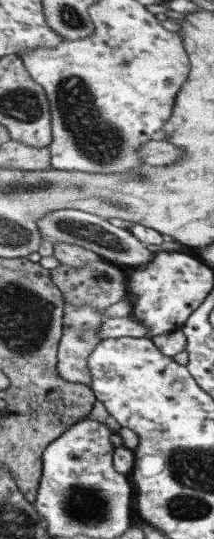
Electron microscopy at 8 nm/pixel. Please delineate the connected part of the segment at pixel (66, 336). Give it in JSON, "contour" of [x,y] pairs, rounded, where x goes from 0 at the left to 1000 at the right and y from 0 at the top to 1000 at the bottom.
{"contour":[[[299,560],[299,564],[304,577],[294,577],[290,584],[290,612],[262,649],[257,685],[294,705],[332,711],[374,711],[416,720],[425,698],[416,698],[416,683],[407,683],[407,666],[435,653],[435,647],[449,647],[463,633],[477,631],[453,614],[463,614],[463,607],[491,594],[481,577],[407,564],[350,566],[322,560]]]}

